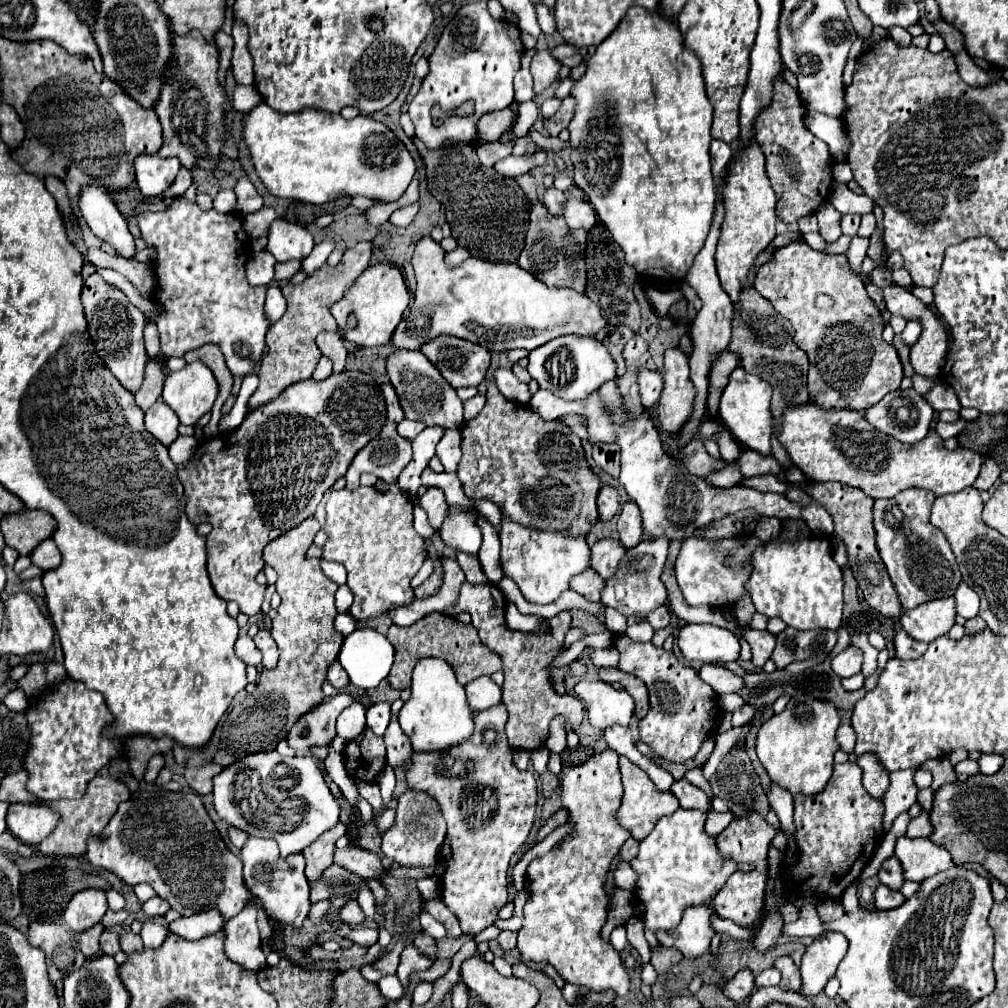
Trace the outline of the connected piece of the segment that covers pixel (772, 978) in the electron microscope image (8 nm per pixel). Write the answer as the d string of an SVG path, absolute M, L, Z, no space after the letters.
M771 968L771 970L765 970L765 972L761 972L757 978L755 978L755 986L757 988L761 988L761 986L777 986L779 984L779 972L775 970L775 968Z

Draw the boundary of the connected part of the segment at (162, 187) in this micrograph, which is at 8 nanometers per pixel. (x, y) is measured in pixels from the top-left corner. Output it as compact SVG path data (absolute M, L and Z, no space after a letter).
M139 156L135 160L137 186L145 198L163 196L163 192L175 182L179 170L181 170L181 162L177 158Z

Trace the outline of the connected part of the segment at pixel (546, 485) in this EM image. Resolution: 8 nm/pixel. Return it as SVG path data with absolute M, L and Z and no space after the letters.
M495 380L489 382L487 402L483 410L463 426L461 430L463 458L457 468L457 476L463 484L463 492L469 500L489 500L513 522L529 524L531 528L549 528L565 532L567 536L587 536L589 530L599 522L597 492L601 486L599 476L589 468L581 440L571 428L559 420L545 422L531 408L505 400Z

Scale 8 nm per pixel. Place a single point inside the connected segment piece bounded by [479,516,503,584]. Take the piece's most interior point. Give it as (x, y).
(489, 554)

